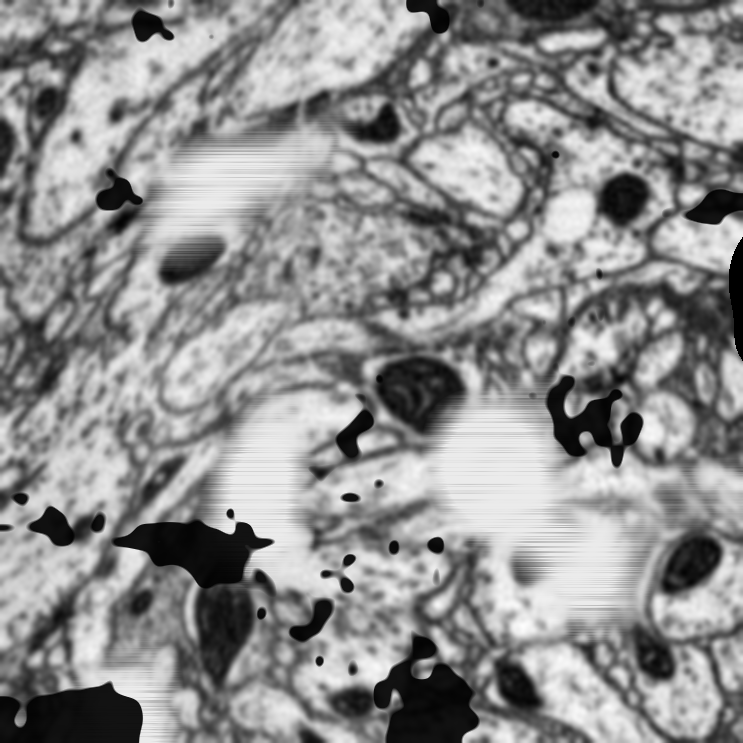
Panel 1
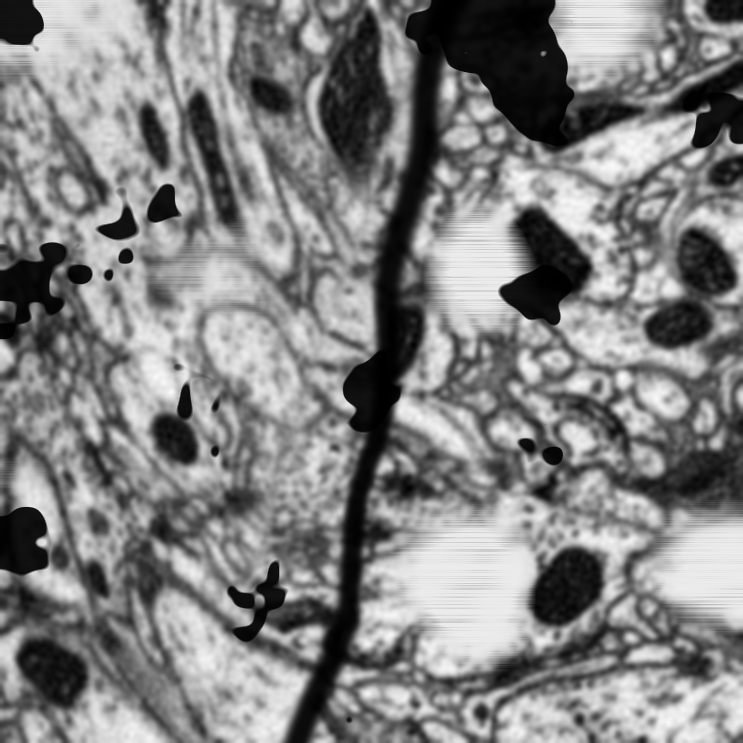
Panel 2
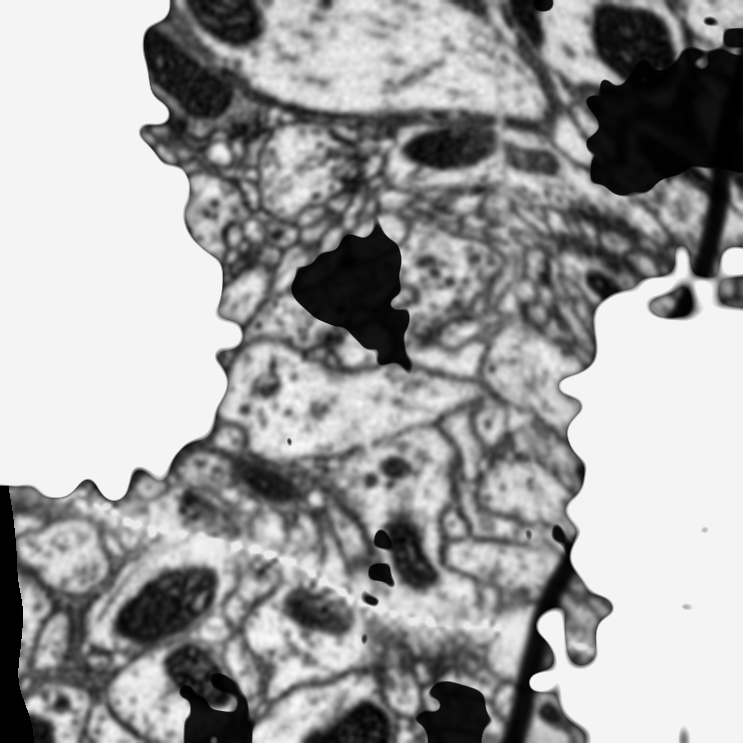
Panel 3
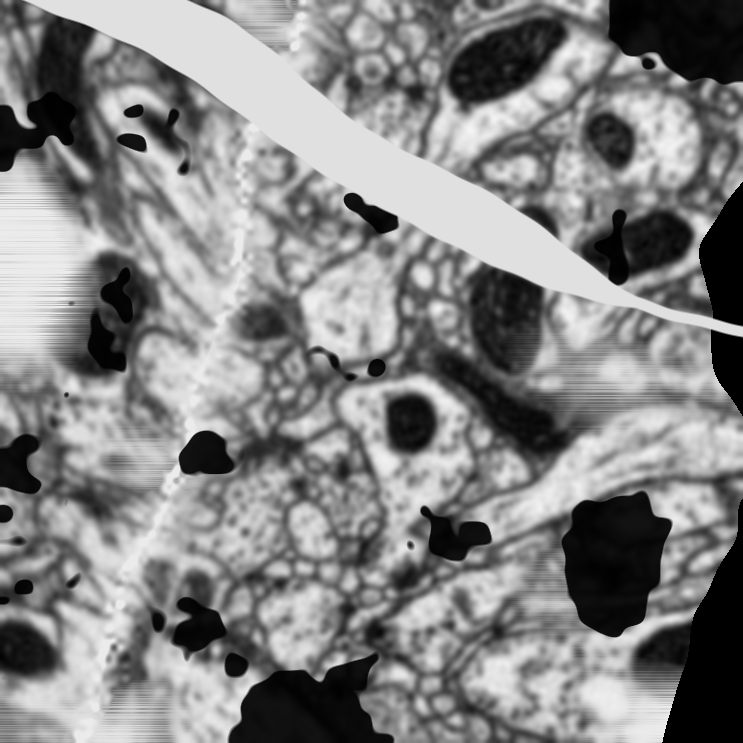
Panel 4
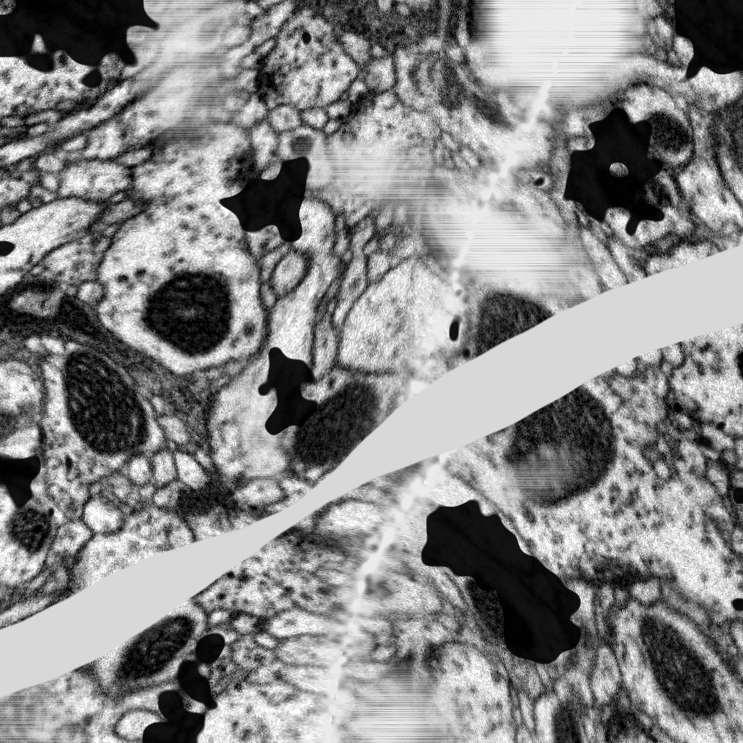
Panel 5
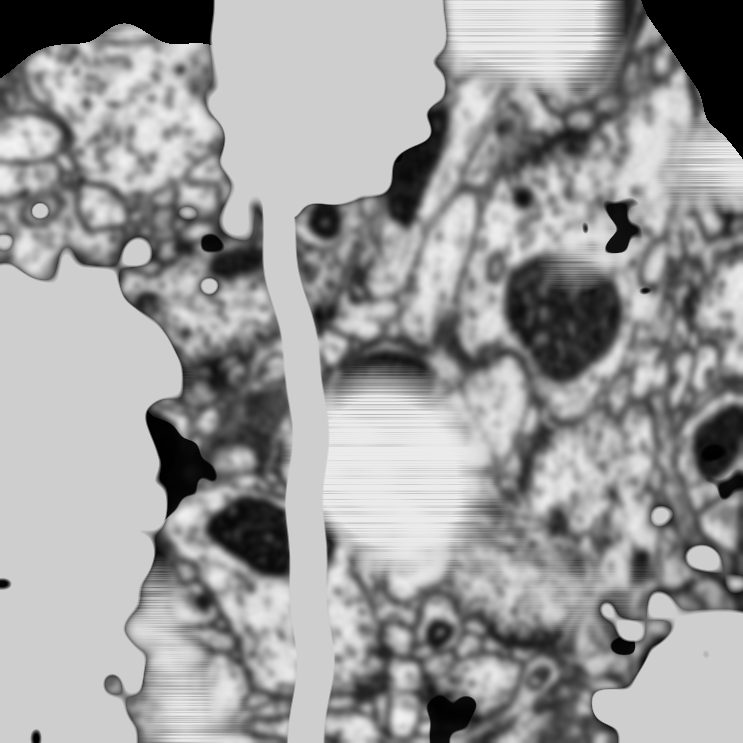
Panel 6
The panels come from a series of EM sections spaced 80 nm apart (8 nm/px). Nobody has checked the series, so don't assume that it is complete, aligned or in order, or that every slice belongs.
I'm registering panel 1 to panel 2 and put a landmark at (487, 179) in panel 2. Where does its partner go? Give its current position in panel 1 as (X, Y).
(463, 611)

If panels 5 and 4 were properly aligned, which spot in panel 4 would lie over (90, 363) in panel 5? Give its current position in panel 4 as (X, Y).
(503, 356)

